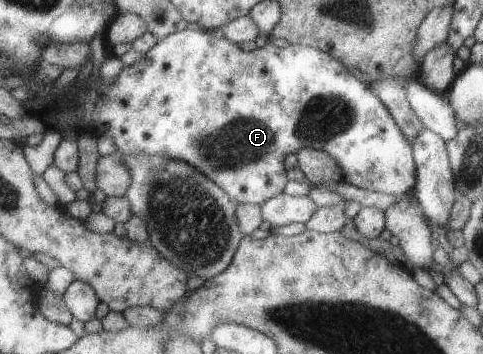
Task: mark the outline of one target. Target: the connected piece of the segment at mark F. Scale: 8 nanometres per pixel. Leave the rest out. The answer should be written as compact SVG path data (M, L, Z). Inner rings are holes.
M183 30L171 34L160 42L144 58L133 64L125 65L120 76L114 83L105 82L101 76L92 81L91 91L86 93L87 100L83 111L79 113L79 123L83 123L86 130L91 132L111 132L111 138L115 141L118 150L125 154L135 154L137 151L151 154L152 156L168 156L173 160L189 162L197 169L215 180L231 197L239 200L239 203L259 204L273 199L276 195L282 194L287 187L288 177L286 170L287 155L295 154L305 148L321 150L328 153L340 165L344 173L344 181L347 184L363 188L367 191L401 195L412 193L416 184L416 161L412 152L412 143L403 135L397 122L385 104L371 86L349 71L338 59L331 57L327 52L319 48L303 44L289 44L289 47L278 48L270 40L261 48L246 52L240 48L240 44L231 41L229 38L217 37L212 30Z

